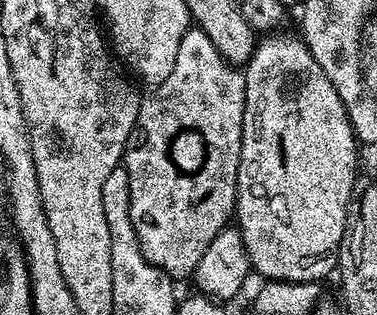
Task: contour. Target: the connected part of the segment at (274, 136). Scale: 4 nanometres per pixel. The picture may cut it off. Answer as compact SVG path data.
M282 34L259 38L252 57L244 65L244 125L233 218L251 268L259 271L263 280L313 283L335 270L352 185L360 178L360 144L332 81L328 81L316 57L297 34Z

